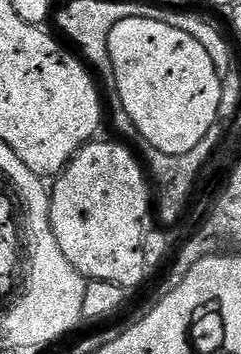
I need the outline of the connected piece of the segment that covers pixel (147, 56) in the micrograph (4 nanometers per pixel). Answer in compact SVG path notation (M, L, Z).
M157 16L129 17L112 27L108 51L121 112L151 149L179 157L192 151L219 124L223 74L216 71L212 55L188 31L168 27Z

